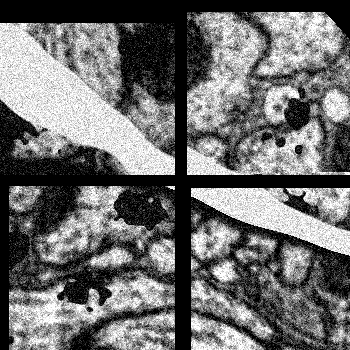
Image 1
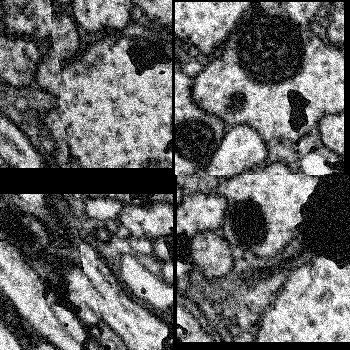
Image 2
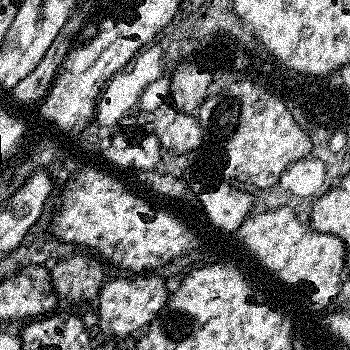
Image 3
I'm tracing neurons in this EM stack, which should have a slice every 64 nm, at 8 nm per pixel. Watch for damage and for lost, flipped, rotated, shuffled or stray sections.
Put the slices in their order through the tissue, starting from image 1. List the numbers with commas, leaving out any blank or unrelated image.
1, 3, 2

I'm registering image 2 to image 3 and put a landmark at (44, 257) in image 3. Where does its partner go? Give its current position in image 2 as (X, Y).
(27, 95)

